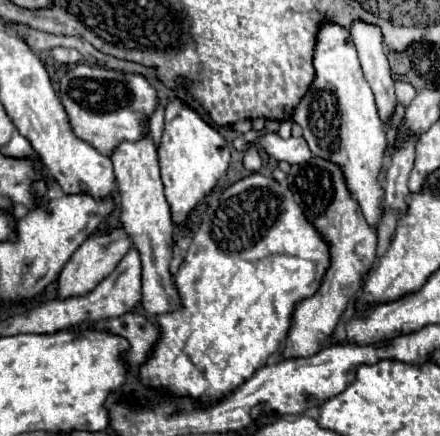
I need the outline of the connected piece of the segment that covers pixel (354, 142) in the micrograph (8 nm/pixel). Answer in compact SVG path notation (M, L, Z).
M330 20L318 26L314 46L314 80L292 112L292 120L304 130L304 138L314 156L336 162L346 176L346 184L352 196L362 206L366 220L378 226L382 214L382 186L380 172L384 166L386 134L384 124L376 112L374 94L362 76L362 68L356 56L356 46L350 32Z

